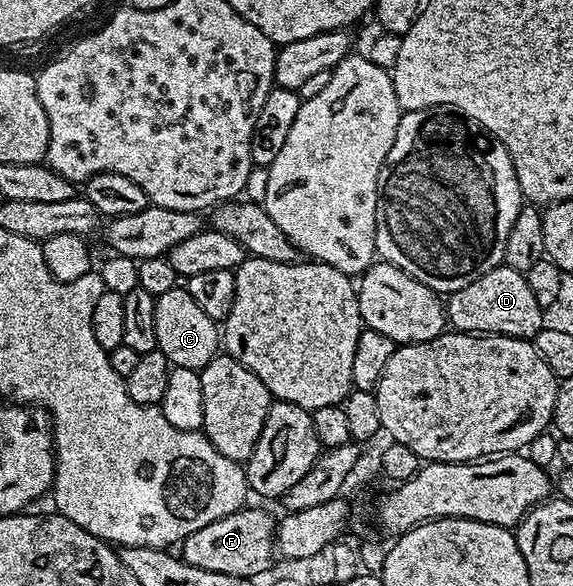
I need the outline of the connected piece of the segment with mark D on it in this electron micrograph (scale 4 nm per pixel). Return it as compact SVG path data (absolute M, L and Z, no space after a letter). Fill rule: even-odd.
M504 263L447 297L448 324L462 333L533 339L546 324L544 316L541 304L535 299L531 287L527 287L525 274Z

